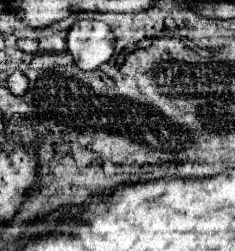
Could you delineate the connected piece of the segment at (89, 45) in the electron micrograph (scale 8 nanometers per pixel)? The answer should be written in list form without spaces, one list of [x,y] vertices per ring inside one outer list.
[[[78,20],[70,28],[68,40],[66,40],[68,50],[74,56],[74,64],[82,70],[98,70],[102,64],[106,64],[114,54],[114,42],[116,42],[116,38],[114,38],[112,28],[108,24],[96,22],[96,20]]]

